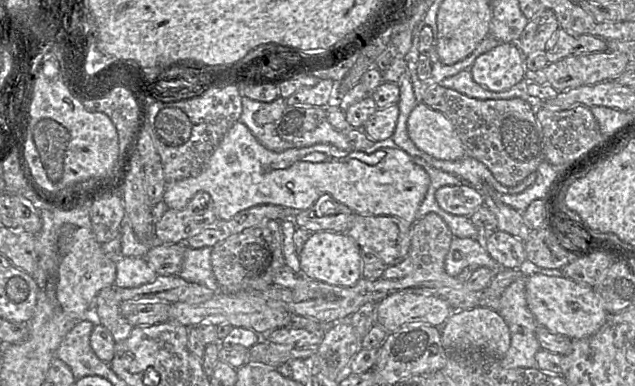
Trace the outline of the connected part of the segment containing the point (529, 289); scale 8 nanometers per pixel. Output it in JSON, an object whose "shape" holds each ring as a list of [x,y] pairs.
{"shape":[[[532,271],[527,277],[526,293],[528,307],[538,326],[570,339],[582,339],[596,333],[607,319],[607,313],[594,290],[566,277]]]}

